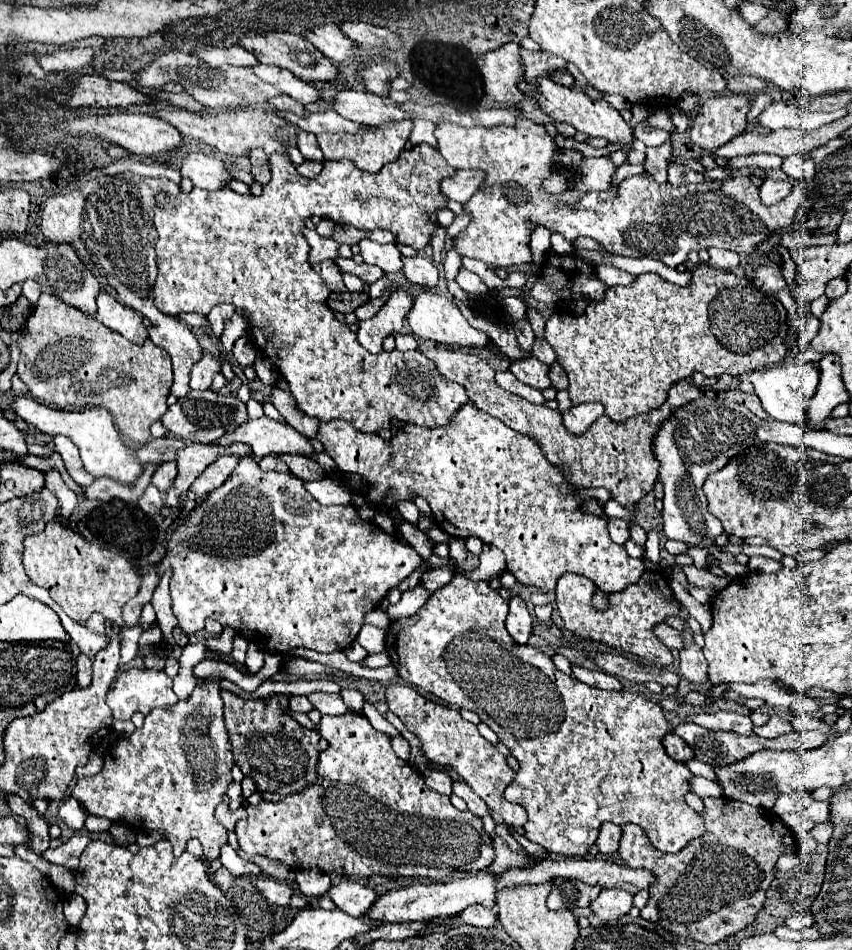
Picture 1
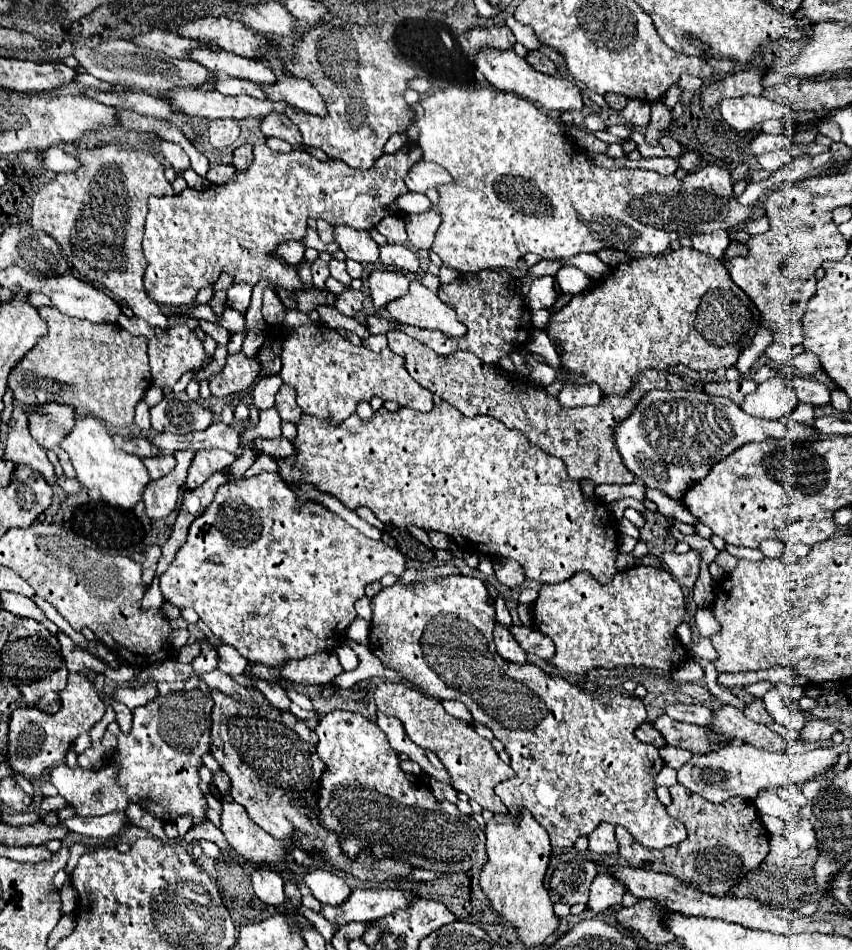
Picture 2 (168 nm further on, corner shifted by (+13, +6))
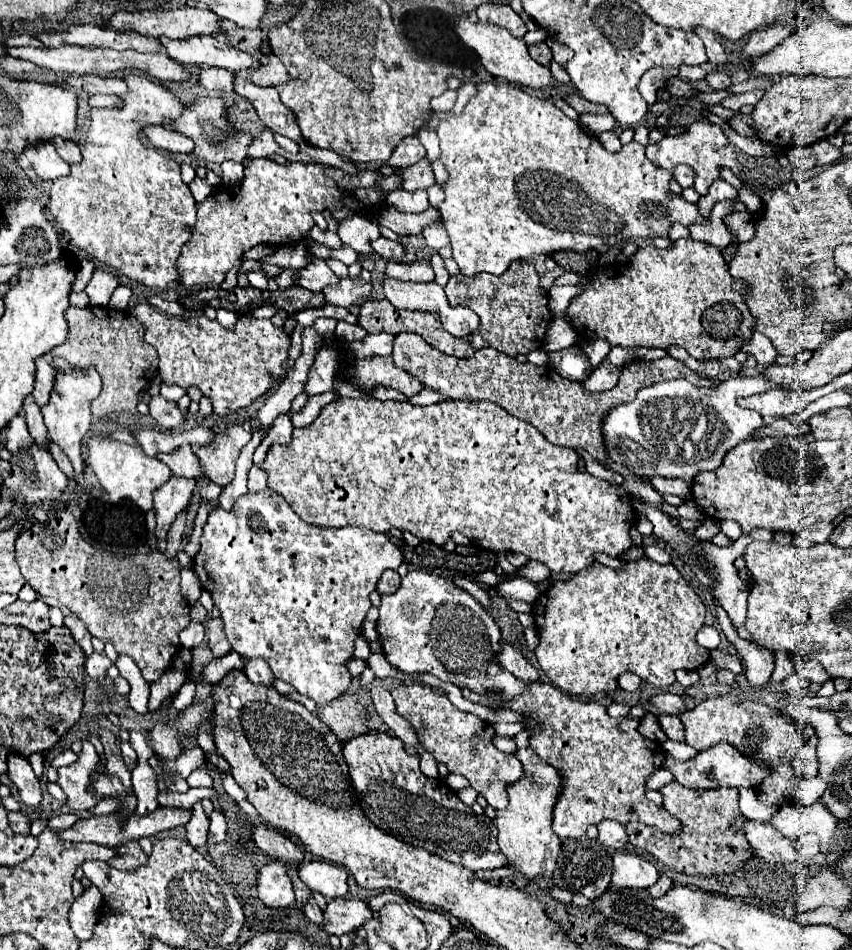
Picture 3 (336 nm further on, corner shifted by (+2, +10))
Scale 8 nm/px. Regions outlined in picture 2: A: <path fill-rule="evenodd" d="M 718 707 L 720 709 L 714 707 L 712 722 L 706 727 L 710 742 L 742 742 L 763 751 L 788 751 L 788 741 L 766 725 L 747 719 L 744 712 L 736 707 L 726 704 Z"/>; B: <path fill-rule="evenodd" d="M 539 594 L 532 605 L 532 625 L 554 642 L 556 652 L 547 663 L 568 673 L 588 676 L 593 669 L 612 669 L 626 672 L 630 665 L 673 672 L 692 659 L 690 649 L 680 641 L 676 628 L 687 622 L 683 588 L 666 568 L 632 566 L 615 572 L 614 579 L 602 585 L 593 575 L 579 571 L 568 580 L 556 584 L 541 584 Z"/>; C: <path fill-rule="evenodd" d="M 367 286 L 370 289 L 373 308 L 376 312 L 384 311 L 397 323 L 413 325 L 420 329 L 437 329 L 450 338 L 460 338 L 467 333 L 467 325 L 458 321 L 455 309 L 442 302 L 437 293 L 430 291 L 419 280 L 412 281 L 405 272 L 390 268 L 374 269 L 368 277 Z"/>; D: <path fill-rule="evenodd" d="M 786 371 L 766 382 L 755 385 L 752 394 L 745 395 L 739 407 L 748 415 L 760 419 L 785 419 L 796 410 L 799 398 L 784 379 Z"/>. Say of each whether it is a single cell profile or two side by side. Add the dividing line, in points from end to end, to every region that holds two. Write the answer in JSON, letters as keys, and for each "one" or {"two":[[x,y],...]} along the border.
{"A":"one","B":"one","C":{"two":[[411,280],[408,290],[402,296],[392,300],[384,310]]},"D":"one"}

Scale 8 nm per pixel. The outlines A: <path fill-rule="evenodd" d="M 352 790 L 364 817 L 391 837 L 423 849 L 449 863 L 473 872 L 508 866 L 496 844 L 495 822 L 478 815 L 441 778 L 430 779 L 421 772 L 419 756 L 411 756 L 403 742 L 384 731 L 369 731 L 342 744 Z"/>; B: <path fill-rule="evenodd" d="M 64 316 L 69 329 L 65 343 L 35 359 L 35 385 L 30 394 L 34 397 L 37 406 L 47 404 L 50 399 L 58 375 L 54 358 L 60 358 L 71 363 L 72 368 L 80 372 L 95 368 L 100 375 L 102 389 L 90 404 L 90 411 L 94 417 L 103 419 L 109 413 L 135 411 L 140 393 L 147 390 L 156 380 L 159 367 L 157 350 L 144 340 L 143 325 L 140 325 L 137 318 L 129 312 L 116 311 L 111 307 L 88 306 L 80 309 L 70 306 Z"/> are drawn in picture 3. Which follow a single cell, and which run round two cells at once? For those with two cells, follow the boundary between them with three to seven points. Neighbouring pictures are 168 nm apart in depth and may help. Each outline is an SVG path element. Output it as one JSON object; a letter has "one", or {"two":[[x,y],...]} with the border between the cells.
{"A":"one","B":"one"}

